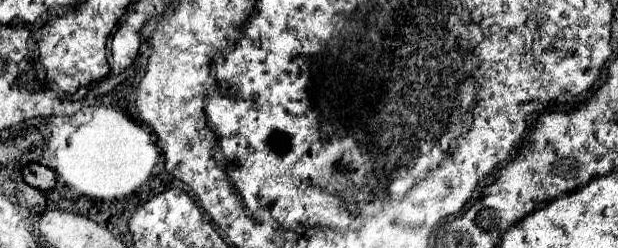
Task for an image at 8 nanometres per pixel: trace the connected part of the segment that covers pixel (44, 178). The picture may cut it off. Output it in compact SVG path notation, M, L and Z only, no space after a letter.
M28 164L22 168L22 178L26 184L38 190L52 190L56 184L56 176L50 168L42 164Z

